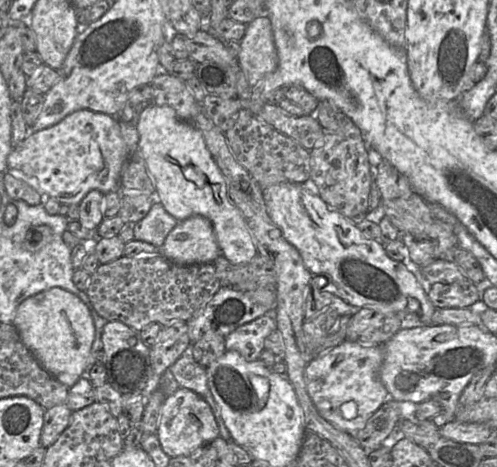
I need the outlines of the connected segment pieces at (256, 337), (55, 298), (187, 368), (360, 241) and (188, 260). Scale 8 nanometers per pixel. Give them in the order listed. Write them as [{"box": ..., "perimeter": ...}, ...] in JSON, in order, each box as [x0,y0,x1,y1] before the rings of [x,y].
[{"box":[225,314,276,361],"perimeter":[[[265,314],[226,336],[225,348],[227,351],[238,352],[247,361],[257,361],[265,349],[265,338],[276,330],[273,314]]]},{"box":[12,287,95,388],"perimeter":[[[53,287],[21,302],[12,325],[39,364],[67,388],[83,375],[95,339],[90,310],[75,294]]]},{"box":[169,347,231,442],"perimeter":[[[191,347],[170,366],[169,370],[180,387],[192,390],[209,404],[218,424],[220,436],[227,442],[231,441],[231,434],[224,424],[220,409],[208,387],[205,368],[194,360]]]},{"box":[262,182,436,329],"perimeter":[[[282,182],[273,184],[262,189],[262,197],[266,206],[267,214],[269,215],[273,223],[280,229],[283,237],[298,250],[303,260],[303,263],[308,271],[312,275],[325,276],[333,286],[334,295],[343,299],[348,304],[356,308],[371,308],[373,310],[382,312],[387,316],[398,317],[401,321],[401,329],[433,325],[431,323],[431,319],[434,311],[436,310],[436,307],[431,303],[427,296],[427,287],[416,277],[416,275],[412,271],[410,271],[403,262],[398,262],[389,258],[385,252],[382,242],[365,238],[356,224],[349,221],[339,212],[330,208],[319,195],[305,189],[302,184],[303,183],[293,182]]]},{"box":[161,215,222,265],"perimeter":[[[200,215],[178,221],[167,235],[161,253],[181,265],[213,263],[222,255],[212,223]]]}]

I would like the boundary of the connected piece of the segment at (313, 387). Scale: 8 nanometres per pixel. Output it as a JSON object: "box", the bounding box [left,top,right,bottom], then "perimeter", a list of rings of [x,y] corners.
{"box":[305,340,390,434],"perimeter":[[[344,340],[313,357],[305,366],[307,393],[321,417],[350,434],[363,429],[370,417],[390,398],[380,378],[382,346],[362,346]]]}

